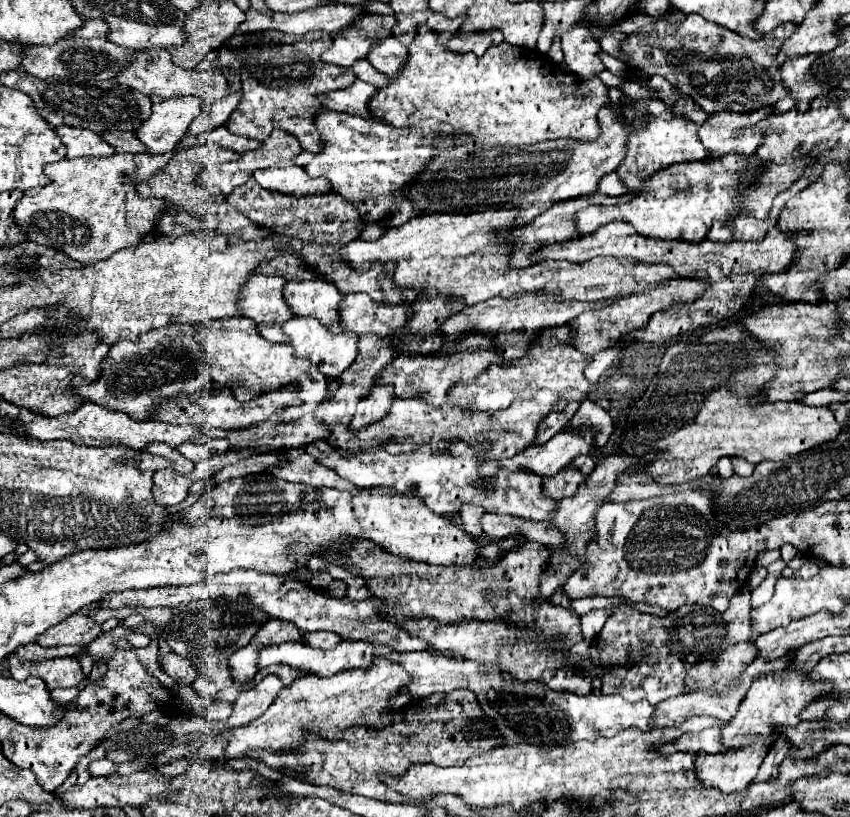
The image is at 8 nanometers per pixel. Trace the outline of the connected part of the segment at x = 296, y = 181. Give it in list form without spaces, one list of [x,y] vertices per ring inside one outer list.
[[[298,165],[286,167],[270,167],[270,169],[256,169],[252,177],[268,191],[292,195],[292,197],[306,197],[306,195],[322,195],[330,191],[330,181],[324,177],[310,179],[310,175]]]

